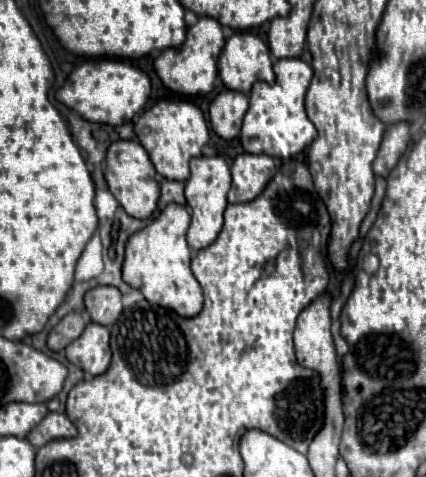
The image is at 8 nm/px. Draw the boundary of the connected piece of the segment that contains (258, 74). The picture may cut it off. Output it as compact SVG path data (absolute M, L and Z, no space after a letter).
M251 32L233 34L221 52L219 76L227 88L243 94L249 94L257 80L273 84L273 60L267 44Z

